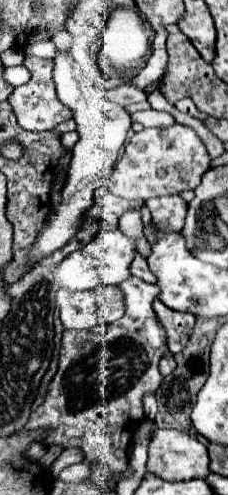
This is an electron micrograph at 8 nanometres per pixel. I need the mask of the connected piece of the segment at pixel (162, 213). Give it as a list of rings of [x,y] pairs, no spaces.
[[[180,195],[154,197],[146,201],[152,221],[156,221],[166,231],[180,231],[186,219],[186,201]]]

